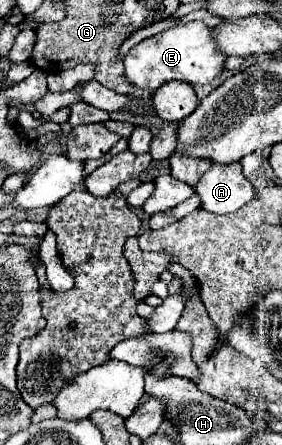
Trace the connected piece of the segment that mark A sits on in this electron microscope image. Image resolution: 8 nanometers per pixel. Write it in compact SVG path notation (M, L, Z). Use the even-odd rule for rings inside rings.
M211 165L195 193L201 199L201 209L209 213L229 215L241 209L251 197L251 183L241 173L241 165Z

